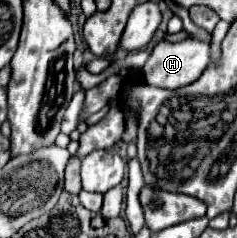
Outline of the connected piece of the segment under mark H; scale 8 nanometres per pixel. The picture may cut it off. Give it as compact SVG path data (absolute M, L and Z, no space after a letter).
M185 38L181 42L161 40L147 64L143 66L145 84L159 88L183 88L195 82L209 66L209 44L197 38Z

